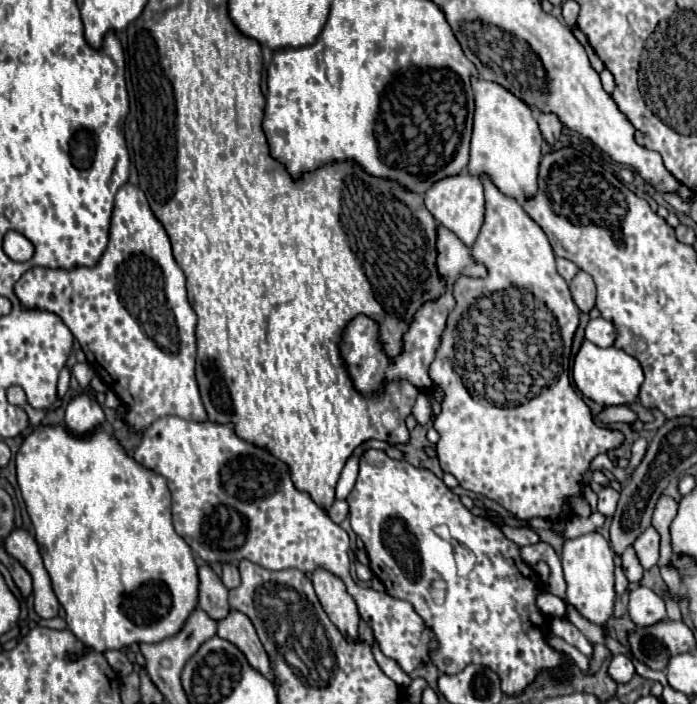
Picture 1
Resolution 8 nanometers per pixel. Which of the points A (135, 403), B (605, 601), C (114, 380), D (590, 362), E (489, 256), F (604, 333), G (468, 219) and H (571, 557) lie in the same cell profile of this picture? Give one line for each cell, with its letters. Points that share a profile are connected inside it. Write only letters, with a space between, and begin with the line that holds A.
A C
B H
D
E
F
G

